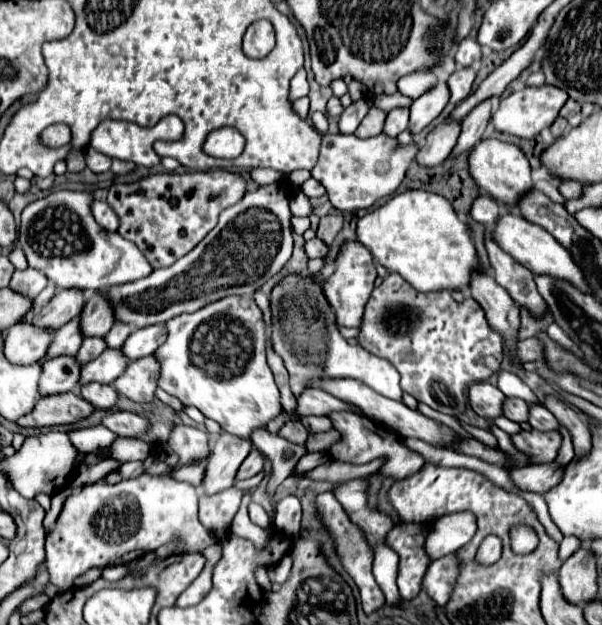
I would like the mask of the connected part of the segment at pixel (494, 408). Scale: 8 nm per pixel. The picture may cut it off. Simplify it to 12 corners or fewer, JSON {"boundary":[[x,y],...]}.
{"boundary":[[489,382],[473,384],[469,404],[483,418],[501,416],[505,394]]}

